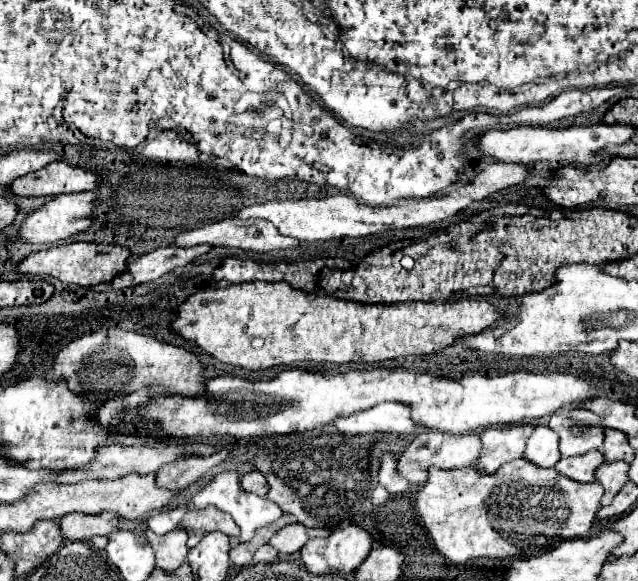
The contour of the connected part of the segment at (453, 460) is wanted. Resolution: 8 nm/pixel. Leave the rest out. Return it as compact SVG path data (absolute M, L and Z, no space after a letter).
M437 430L421 432L401 454L397 462L397 472L411 484L423 486L427 478L427 470L431 466L435 468L461 468L461 466L471 466L475 464L477 456L481 452L481 440L479 434L445 434Z

